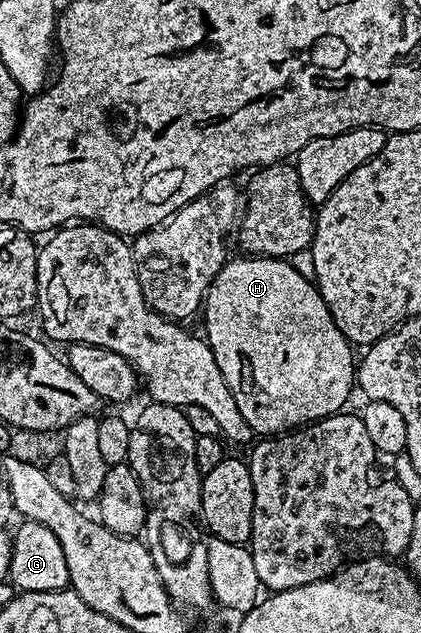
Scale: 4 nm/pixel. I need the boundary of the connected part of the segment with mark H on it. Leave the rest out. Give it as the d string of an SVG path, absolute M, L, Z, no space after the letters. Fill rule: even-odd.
M238 255L238 258L227 260L222 270L216 274L210 290L206 293L204 314L206 313L206 333L204 340L209 345L220 371L224 375L224 383L232 391L232 399L236 399L236 407L240 407L240 415L258 435L277 435L293 431L311 421L320 421L323 417L330 417L343 408L342 405L350 397L350 388L356 385L356 353L346 336L336 327L324 299L318 294L318 286L313 281L304 279L300 272L293 269L291 262L277 257L252 257Z

